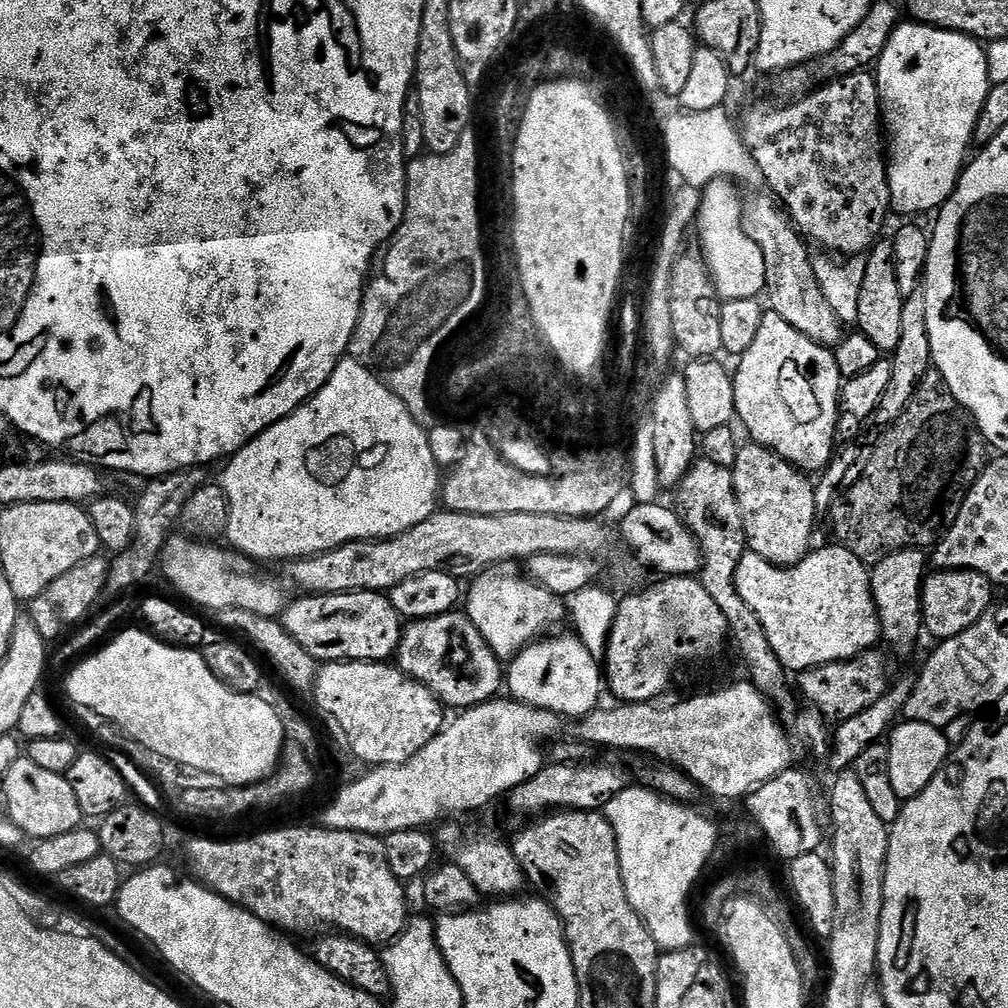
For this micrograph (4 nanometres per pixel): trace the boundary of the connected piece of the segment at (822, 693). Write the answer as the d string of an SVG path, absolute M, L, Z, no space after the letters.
M880 650L863 652L852 660L808 668L795 677L794 684L799 695L803 699L805 696L826 719L839 722L846 718L854 718L854 714L862 714L862 710L872 708L874 702L878 702L878 698L882 698L888 691L888 660Z

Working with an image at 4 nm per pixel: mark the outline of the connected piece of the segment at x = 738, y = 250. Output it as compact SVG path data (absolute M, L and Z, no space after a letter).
M717 179L703 189L700 212L694 223L694 236L700 239L700 248L704 251L703 263L712 273L712 281L716 287L716 293L721 301L737 300L738 298L759 297L764 292L764 279L766 278L766 266L762 262L762 250L751 238L744 233L744 205L745 197L740 197L741 189L731 179Z

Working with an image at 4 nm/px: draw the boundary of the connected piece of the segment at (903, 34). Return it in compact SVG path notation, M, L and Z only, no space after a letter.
M907 23L896 25L880 59L874 64L874 75L880 95L882 128L887 140L886 163L892 208L900 211L904 218L916 218L919 212L935 213L952 197L969 159L968 147L973 147L976 123L990 85L988 53L981 41L932 24Z

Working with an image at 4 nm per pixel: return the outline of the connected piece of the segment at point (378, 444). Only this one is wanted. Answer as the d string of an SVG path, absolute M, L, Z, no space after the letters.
M351 358L341 360L334 374L330 374L330 378L320 387L319 392L315 392L301 408L294 409L289 416L282 418L274 426L270 426L262 434L254 437L224 466L222 487L228 499L226 540L235 551L256 562L259 560L291 562L301 556L316 556L319 552L329 552L330 549L348 544L352 540L383 540L389 536L402 534L418 526L418 522L426 522L426 518L430 518L432 513L437 511L438 497L442 487L442 468L436 463L434 454L430 450L425 425L419 424L412 417L404 403L369 368Z

